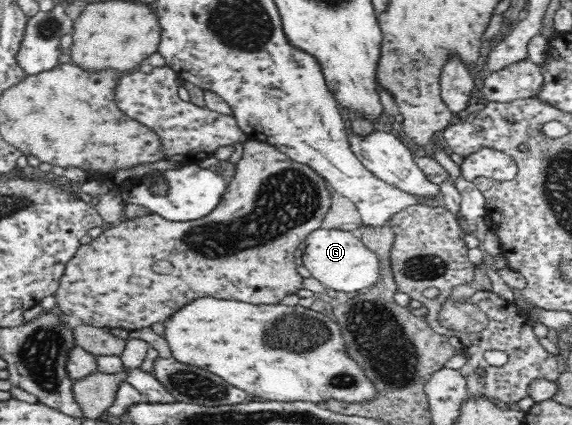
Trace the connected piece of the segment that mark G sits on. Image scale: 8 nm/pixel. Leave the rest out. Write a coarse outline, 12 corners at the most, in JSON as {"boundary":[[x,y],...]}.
{"boundary":[[313,230],[298,255],[325,289],[379,278],[377,256],[350,231]]}

